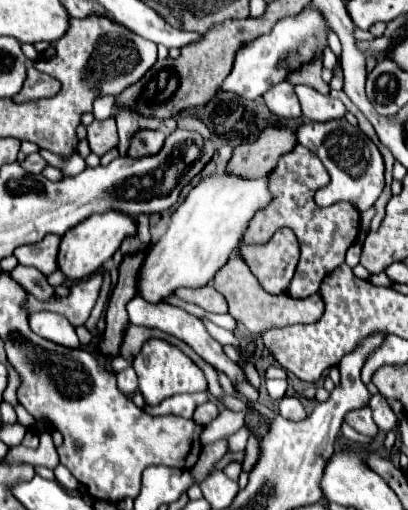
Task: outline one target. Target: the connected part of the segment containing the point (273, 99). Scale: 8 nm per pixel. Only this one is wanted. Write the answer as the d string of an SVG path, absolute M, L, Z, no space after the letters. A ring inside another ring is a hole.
M280 82L272 86L264 96L266 106L280 118L300 118L300 102L294 94L294 86L290 82Z

